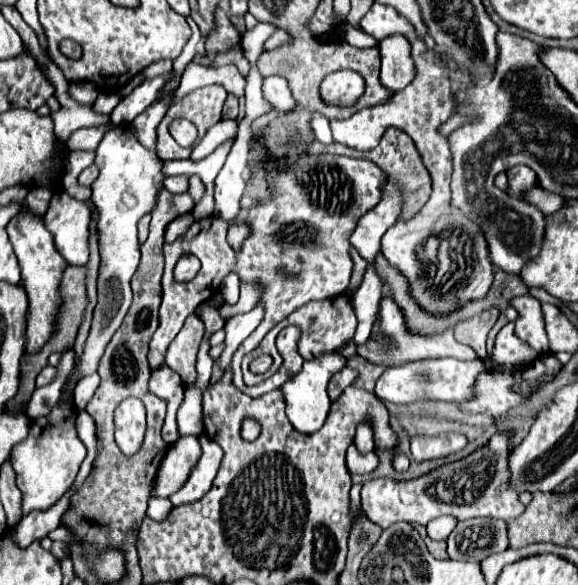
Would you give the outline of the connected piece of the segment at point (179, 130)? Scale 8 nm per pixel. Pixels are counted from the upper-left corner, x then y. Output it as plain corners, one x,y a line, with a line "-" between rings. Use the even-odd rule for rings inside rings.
175,121
171,125
171,135
181,147
193,147
197,139
197,127
191,121

